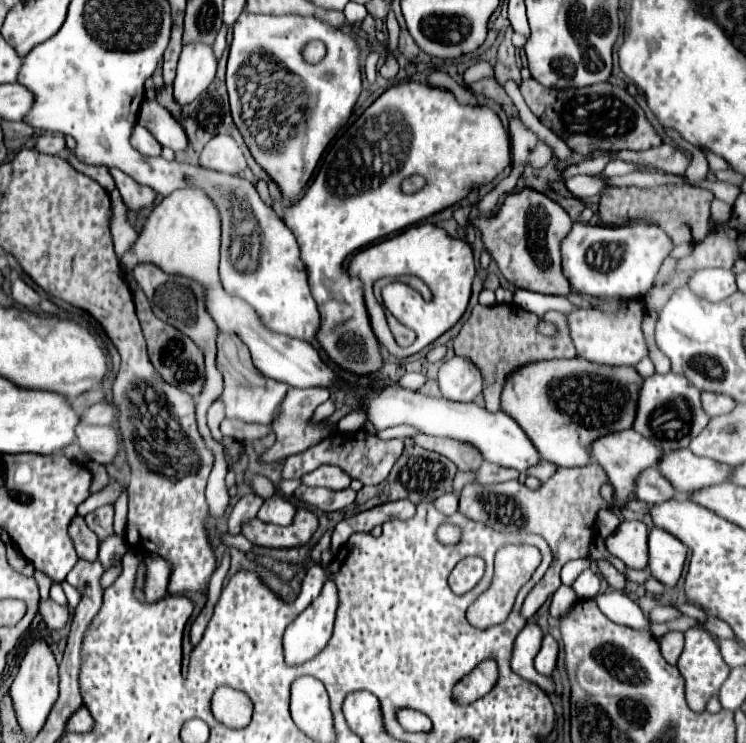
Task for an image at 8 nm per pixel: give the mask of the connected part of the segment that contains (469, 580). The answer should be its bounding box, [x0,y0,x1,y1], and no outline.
[450,557,484,595]

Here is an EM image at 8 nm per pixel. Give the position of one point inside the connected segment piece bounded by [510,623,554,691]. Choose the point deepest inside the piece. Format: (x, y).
(527, 644)

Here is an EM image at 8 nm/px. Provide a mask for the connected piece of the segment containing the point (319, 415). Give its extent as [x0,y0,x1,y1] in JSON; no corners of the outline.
[310,401,334,425]

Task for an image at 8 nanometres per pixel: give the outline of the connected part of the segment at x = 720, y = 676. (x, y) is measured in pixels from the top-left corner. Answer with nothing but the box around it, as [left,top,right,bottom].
[676,627,730,713]

